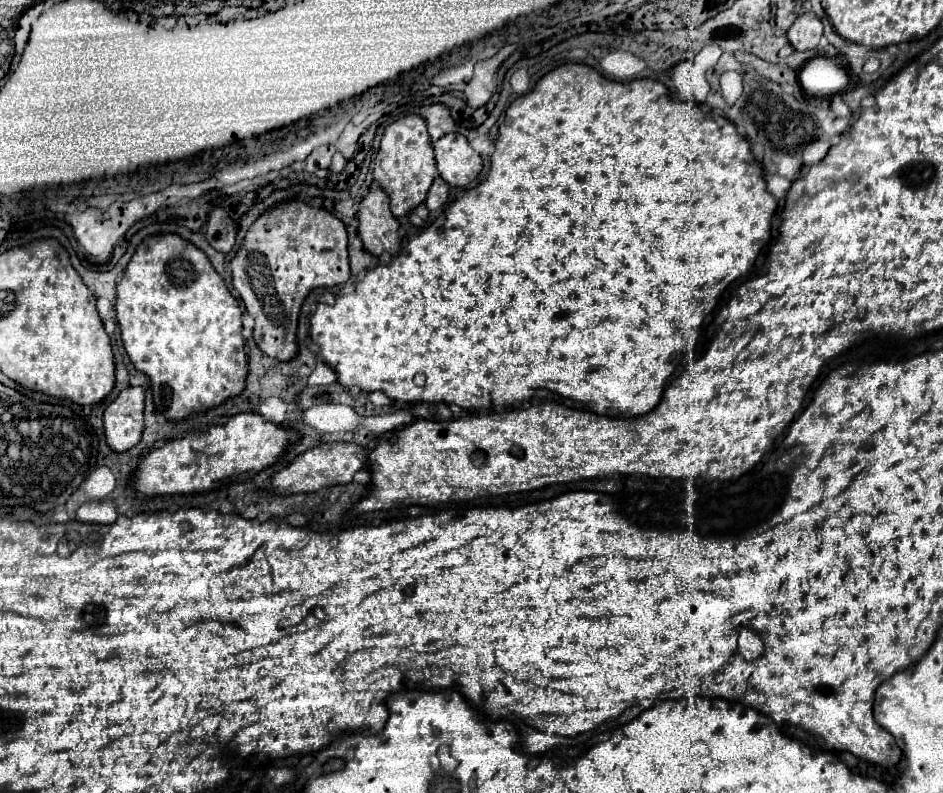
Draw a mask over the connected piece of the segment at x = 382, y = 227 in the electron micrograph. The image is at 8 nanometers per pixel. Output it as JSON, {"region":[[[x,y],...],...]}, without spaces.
{"region":[[[375,186],[369,190],[359,204],[357,220],[357,232],[367,252],[381,256],[383,252],[393,254],[399,250],[399,222],[389,210],[389,196],[383,188]]]}

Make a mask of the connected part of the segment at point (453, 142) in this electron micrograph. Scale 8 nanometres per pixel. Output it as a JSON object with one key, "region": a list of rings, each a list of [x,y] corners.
{"region":[[[445,134],[435,146],[435,160],[441,178],[451,186],[465,186],[481,172],[481,156],[461,134]]]}

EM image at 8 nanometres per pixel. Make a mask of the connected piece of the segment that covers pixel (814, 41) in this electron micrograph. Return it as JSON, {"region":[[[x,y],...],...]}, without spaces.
{"region":[[[815,14],[799,16],[787,32],[787,38],[795,50],[811,50],[819,44],[823,34],[823,24]]]}

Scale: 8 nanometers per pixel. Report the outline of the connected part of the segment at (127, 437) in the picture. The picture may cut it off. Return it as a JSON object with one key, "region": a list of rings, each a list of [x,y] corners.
{"region":[[[129,386],[105,408],[105,438],[115,452],[125,452],[141,440],[143,432],[143,400],[141,386]]]}

